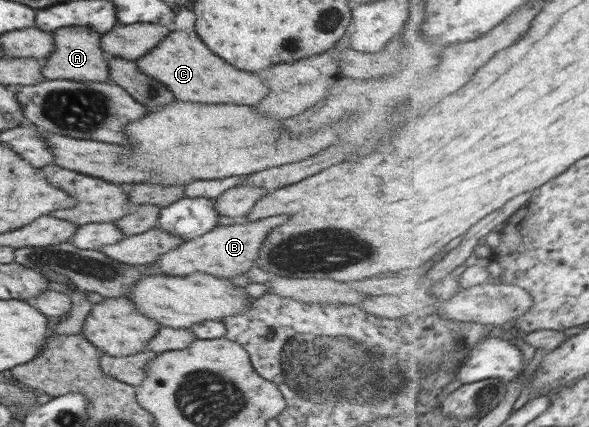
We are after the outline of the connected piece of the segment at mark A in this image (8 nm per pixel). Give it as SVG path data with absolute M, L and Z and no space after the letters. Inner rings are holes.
M58 28L51 32L53 51L44 59L41 74L45 80L68 79L76 82L107 82L107 60L110 57L99 46L99 34L85 28Z

